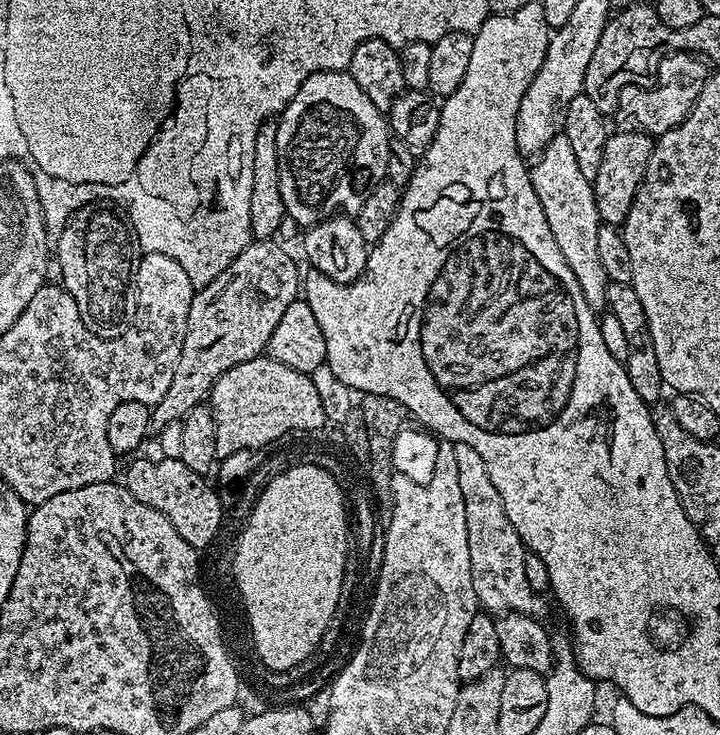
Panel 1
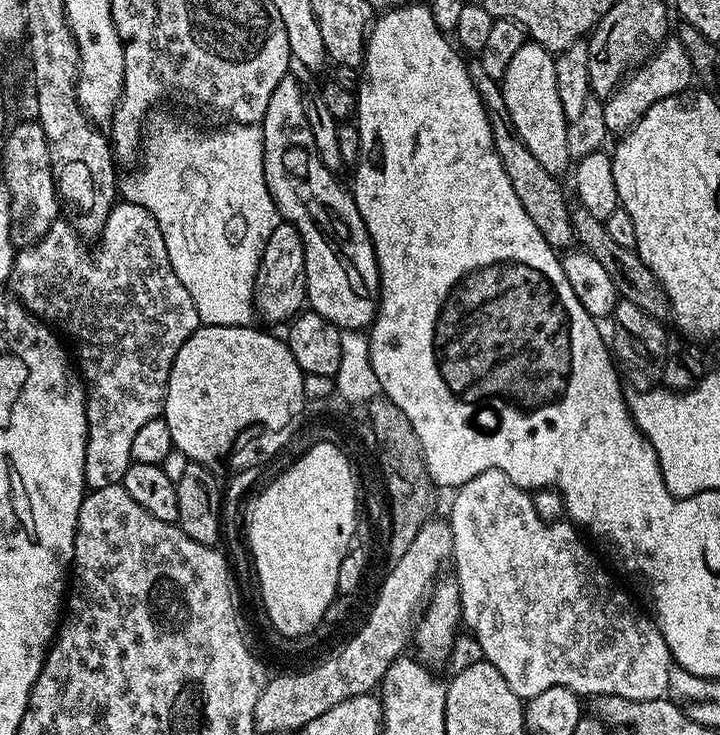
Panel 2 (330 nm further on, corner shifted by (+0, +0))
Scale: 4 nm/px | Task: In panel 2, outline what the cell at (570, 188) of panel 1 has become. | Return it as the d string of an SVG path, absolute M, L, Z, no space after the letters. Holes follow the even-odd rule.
M526 42L510 58L510 66L506 66L506 74L502 81L502 91L506 110L510 110L510 118L514 118L514 130L526 142L530 154L538 158L542 170L551 176L559 177L560 172L569 171L573 158L567 145L567 128L569 120L562 110L562 101L558 98L558 78L554 78L556 56L547 52L542 45Z

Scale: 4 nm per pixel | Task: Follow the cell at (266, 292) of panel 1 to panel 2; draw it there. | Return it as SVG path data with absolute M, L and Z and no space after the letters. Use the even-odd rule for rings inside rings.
M288 221L277 224L266 250L260 259L258 274L255 278L253 309L266 322L291 321L307 303L308 283L305 274L305 248L301 235Z

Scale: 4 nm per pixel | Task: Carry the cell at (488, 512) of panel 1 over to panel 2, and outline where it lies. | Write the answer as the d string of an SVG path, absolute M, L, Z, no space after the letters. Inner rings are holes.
M486 468L469 475L467 482L455 489L452 500L452 560L456 564L454 579L460 588L460 615L466 628L476 635L475 647L484 652L484 659L491 662L506 678L506 686L514 690L520 699L527 702L533 700L542 690L550 690L550 686L566 686L581 698L598 696L617 696L627 700L659 700L668 692L670 670L674 661L666 646L666 638L662 638L660 627L651 615L643 616L640 608L616 585L616 580L600 565L600 560L584 545L585 537L581 535L575 524L561 518L552 523L543 521L534 508L532 496L525 489L519 488L502 470Z

